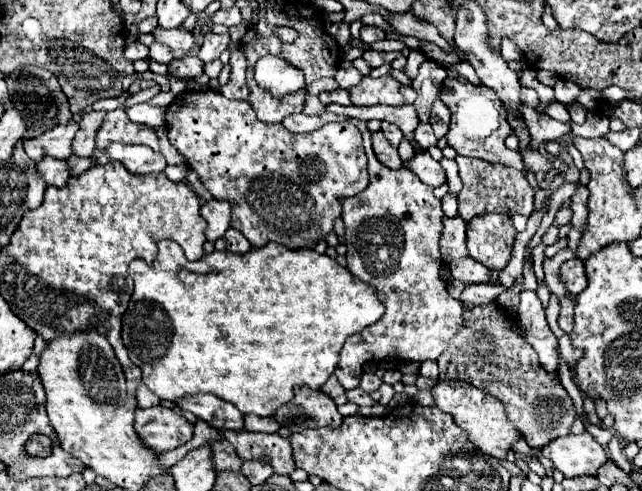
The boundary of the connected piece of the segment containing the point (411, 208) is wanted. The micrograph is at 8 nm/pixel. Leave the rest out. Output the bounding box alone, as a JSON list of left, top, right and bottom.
[334,120,464,390]

